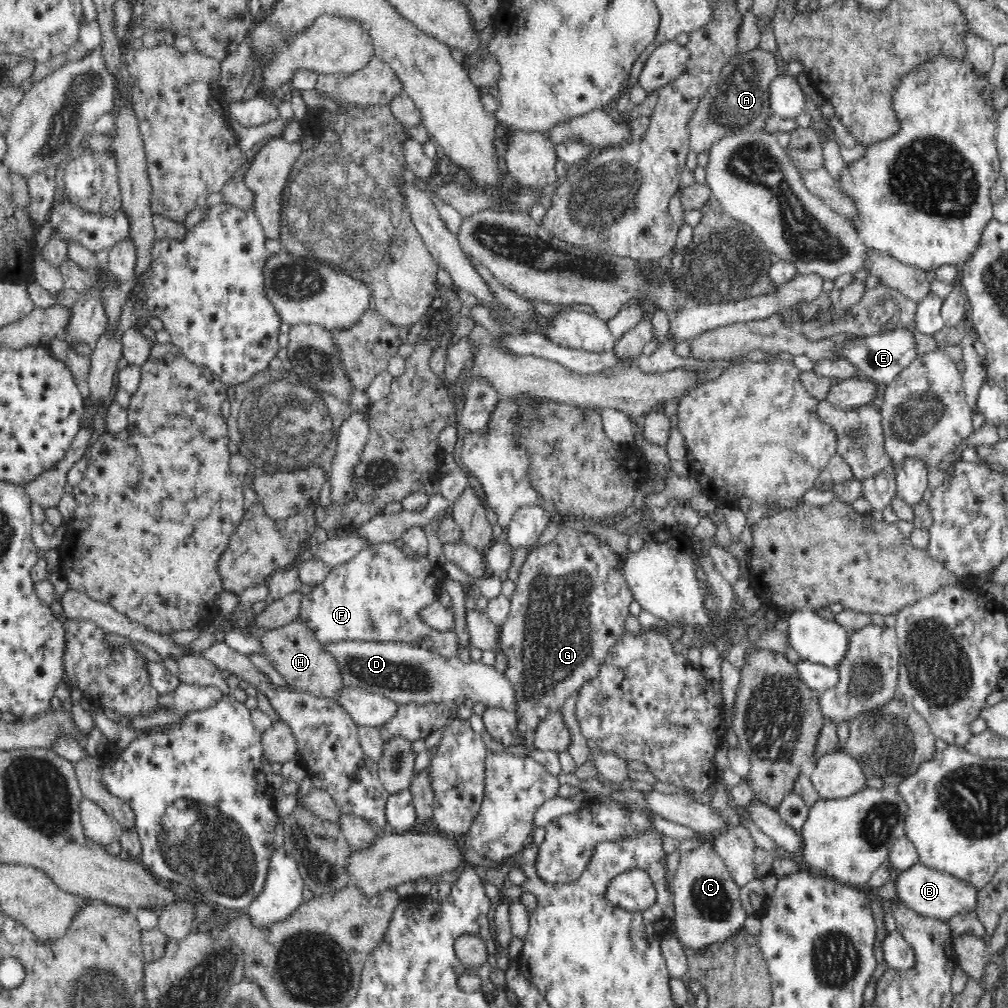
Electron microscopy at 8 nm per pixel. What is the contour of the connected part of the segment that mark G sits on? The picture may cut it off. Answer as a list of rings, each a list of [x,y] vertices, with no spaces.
[[[565,520],[558,525],[560,530],[550,544],[527,554],[512,594],[508,618],[501,626],[501,650],[508,659],[505,678],[515,690],[516,728],[521,734],[536,728],[584,684],[594,681],[604,658],[625,629],[628,606],[633,600],[623,572],[618,570],[616,553],[594,536],[572,529]]]

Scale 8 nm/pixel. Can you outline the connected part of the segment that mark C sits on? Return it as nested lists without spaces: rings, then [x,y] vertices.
[[[704,846],[692,849],[680,857],[677,868],[673,880],[673,922],[675,935],[683,947],[697,951],[706,950],[712,944],[744,930],[749,916],[743,908],[741,888],[734,883],[718,853]]]

